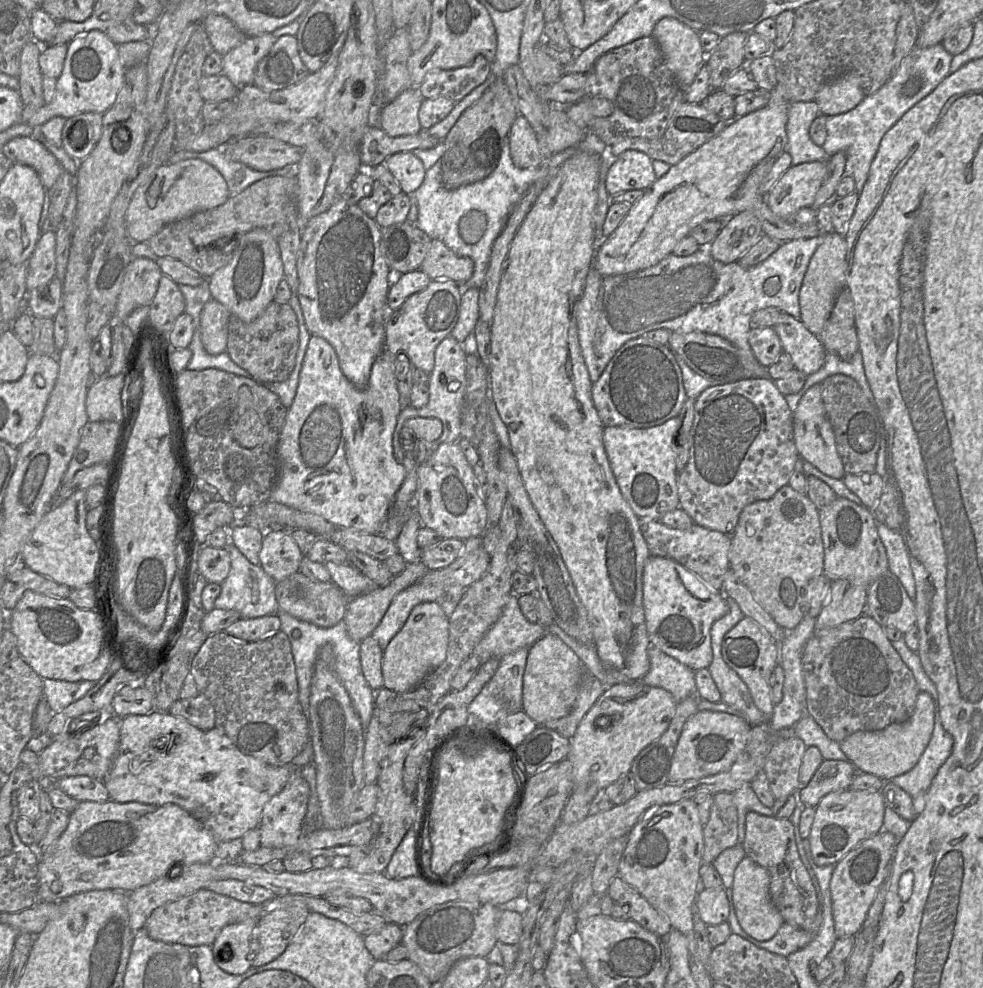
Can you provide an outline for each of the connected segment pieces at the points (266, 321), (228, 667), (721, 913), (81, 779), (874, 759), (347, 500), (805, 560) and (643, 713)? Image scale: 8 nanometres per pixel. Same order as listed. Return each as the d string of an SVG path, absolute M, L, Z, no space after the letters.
M271 302L252 322L231 315L228 322L227 353L232 361L262 384L285 381L295 366L299 347L297 317L289 303Z
M224 630L208 635L192 660L190 674L198 692L214 707L215 727L243 754L271 766L284 766L290 764L310 741L307 715L298 699L298 682L291 644L283 631L279 630L265 639L253 642L230 636Z
M725 887L700 889L695 901L695 911L707 926L728 920L729 903L725 890Z
M69 776L58 779L58 787L77 801L106 802L108 790L103 780L89 776Z
M920 691L911 717L879 731L857 731L840 742L842 751L858 772L875 775L884 781L910 771L927 747L934 728L935 709L931 695Z
M311 335L299 375L296 395L292 405L288 409L276 447L278 478L271 491L269 500L287 505L302 512L320 515L336 527L355 528L369 534L381 534L384 522L388 517L389 508L392 506L392 500L400 489L405 477L405 468L395 457L392 441L397 418L402 407L394 373L394 356L390 352L384 350L376 358L371 367L367 386L364 389L357 389L342 373L338 356L332 345L320 336Z
M787 484L770 499L755 501L745 506L730 536L730 569L783 631L793 630L808 615L810 582L823 574L824 547L819 510L806 494L796 492Z
M634 682L616 684L606 689L585 714L571 738L567 759L573 767L574 786L575 784L596 784L600 789L606 789L629 773L635 757L668 729L676 708L677 702L673 695L663 688Z

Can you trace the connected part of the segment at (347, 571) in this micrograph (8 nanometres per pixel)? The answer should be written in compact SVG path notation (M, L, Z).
M327 562L324 565L331 576L331 581L349 598L379 587L351 564Z

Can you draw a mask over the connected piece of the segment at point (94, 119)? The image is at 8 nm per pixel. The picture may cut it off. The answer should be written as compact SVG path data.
M85 112L66 120L62 130L62 146L65 152L81 162L98 144L102 135L103 115Z

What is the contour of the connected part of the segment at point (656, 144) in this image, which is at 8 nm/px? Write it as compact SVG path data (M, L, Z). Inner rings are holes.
M683 101L660 137L655 139L624 138L613 145L609 145L607 151L610 155L617 157L628 149L638 150L649 156L651 160L660 160L672 166L720 133L727 123L707 110L701 103L691 104Z

